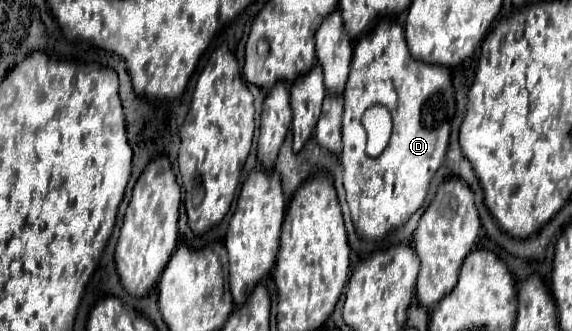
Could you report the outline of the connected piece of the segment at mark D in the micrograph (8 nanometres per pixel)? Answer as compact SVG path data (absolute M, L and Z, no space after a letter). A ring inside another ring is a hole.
M382 19L370 33L364 33L354 45L354 57L350 65L350 77L344 89L344 117L342 117L342 175L346 201L352 213L356 233L364 241L384 239L394 229L408 223L414 211L418 211L428 195L428 187L436 171L442 167L448 151L450 125L454 119L454 89L450 71L442 65L426 65L424 61L414 61L408 53L404 27L394 19ZM374 103L384 103L394 109L394 133L388 147L378 159L370 159L364 153L366 129L362 125L362 113Z

